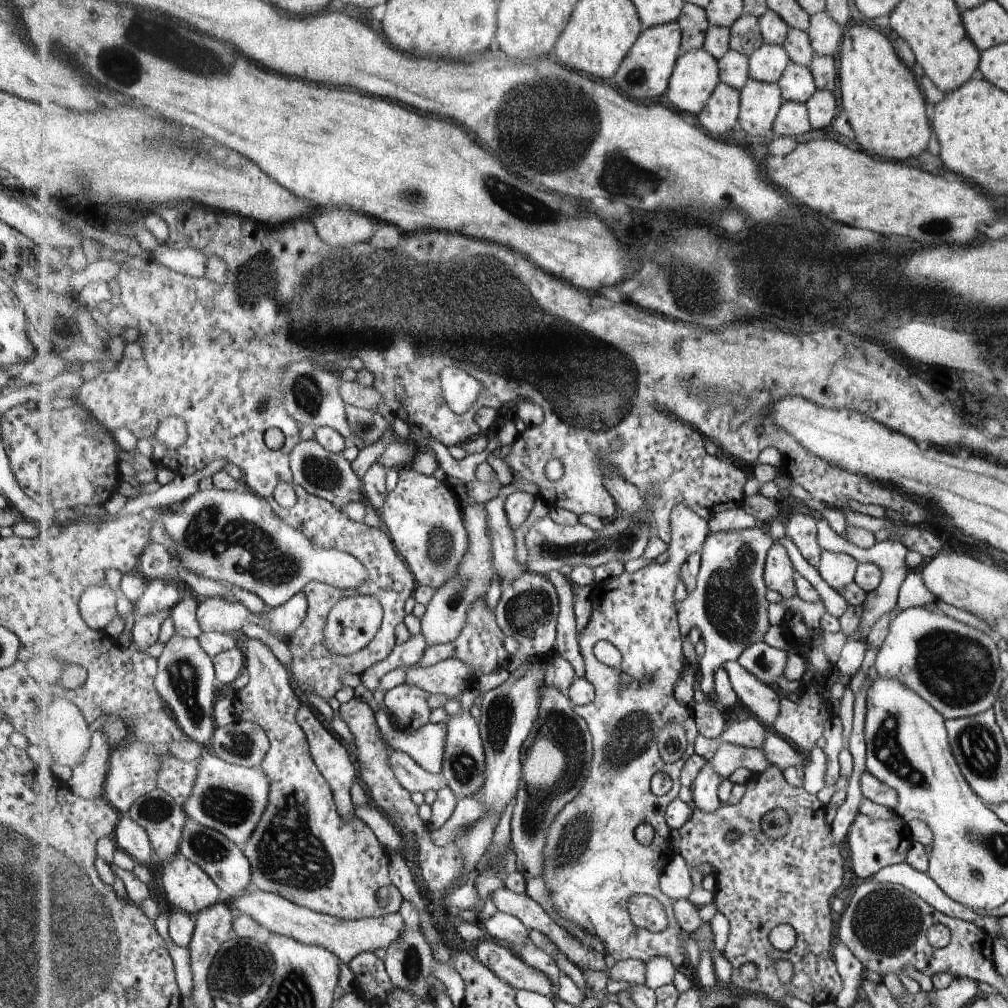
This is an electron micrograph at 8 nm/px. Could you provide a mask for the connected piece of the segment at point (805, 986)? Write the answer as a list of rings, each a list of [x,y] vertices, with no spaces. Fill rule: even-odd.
[[[777,766],[771,767],[763,774],[753,775],[745,785],[746,792],[739,803],[736,805],[723,804],[721,808],[712,813],[706,813],[699,808],[695,808],[692,817],[679,829],[682,834],[682,843],[678,846],[678,854],[685,857],[689,870],[693,870],[699,864],[709,863],[712,864],[714,872],[717,874],[717,890],[715,891],[716,899],[714,904],[717,906],[717,910],[721,911],[730,920],[730,939],[723,952],[733,966],[730,985],[739,992],[753,993],[755,996],[769,998],[779,1005],[787,1004],[787,1002],[784,1002],[784,999],[789,995],[795,997],[798,1002],[814,1006],[829,1002],[833,1003],[837,1000],[838,994],[843,990],[844,984],[835,958],[835,914],[831,914],[831,908],[835,911],[835,902],[837,901],[835,892],[843,886],[843,876],[845,876],[843,866],[845,866],[845,860],[843,860],[843,854],[841,854],[841,850],[839,850],[839,846],[832,833],[832,825],[827,824],[827,818],[825,818],[825,814],[827,814],[826,806],[823,806],[821,800],[816,795],[811,794],[805,787],[791,786],[785,778],[784,771],[781,768],[777,768]],[[731,830],[739,832],[739,839],[736,842],[727,842],[727,834]],[[779,925],[791,925],[796,930],[797,942],[791,950],[779,950],[771,942],[770,934]],[[779,960],[791,961],[793,963],[793,978],[789,982],[782,983],[780,980],[776,965]],[[748,962],[754,962],[758,968],[757,978],[753,980],[746,979],[740,971],[740,968]]]

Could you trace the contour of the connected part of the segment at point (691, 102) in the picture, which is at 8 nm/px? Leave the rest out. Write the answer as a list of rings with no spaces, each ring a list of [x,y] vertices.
[[[704,48],[681,54],[666,92],[673,109],[699,116],[721,82],[719,61]]]

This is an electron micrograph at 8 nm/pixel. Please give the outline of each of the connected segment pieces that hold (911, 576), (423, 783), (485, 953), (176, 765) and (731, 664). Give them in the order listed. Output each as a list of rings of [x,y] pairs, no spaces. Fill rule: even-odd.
[[[919,569],[908,570],[898,590],[895,612],[936,603],[936,598],[925,588]]]
[[[391,750],[391,766],[400,778],[403,789],[411,792],[439,792],[448,787],[448,780],[442,773],[433,774],[425,770],[414,758],[403,751]]]
[[[491,937],[475,943],[474,953],[479,962],[488,966],[500,979],[512,987],[553,996],[554,982],[543,971],[538,971],[519,955]]]
[[[174,756],[163,758],[161,770],[157,772],[157,789],[169,793],[175,802],[183,807],[191,798],[196,775],[199,774],[196,763],[183,761]]]
[[[738,660],[727,661],[723,669],[729,673],[735,692],[739,695],[740,706],[758,716],[765,726],[772,729],[780,713],[782,698],[779,692],[745,670]]]

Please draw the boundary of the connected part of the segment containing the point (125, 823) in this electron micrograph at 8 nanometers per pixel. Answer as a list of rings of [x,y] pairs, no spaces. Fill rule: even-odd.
[[[121,815],[119,826],[113,834],[115,846],[130,854],[138,863],[155,863],[154,848],[150,835],[131,815]]]

